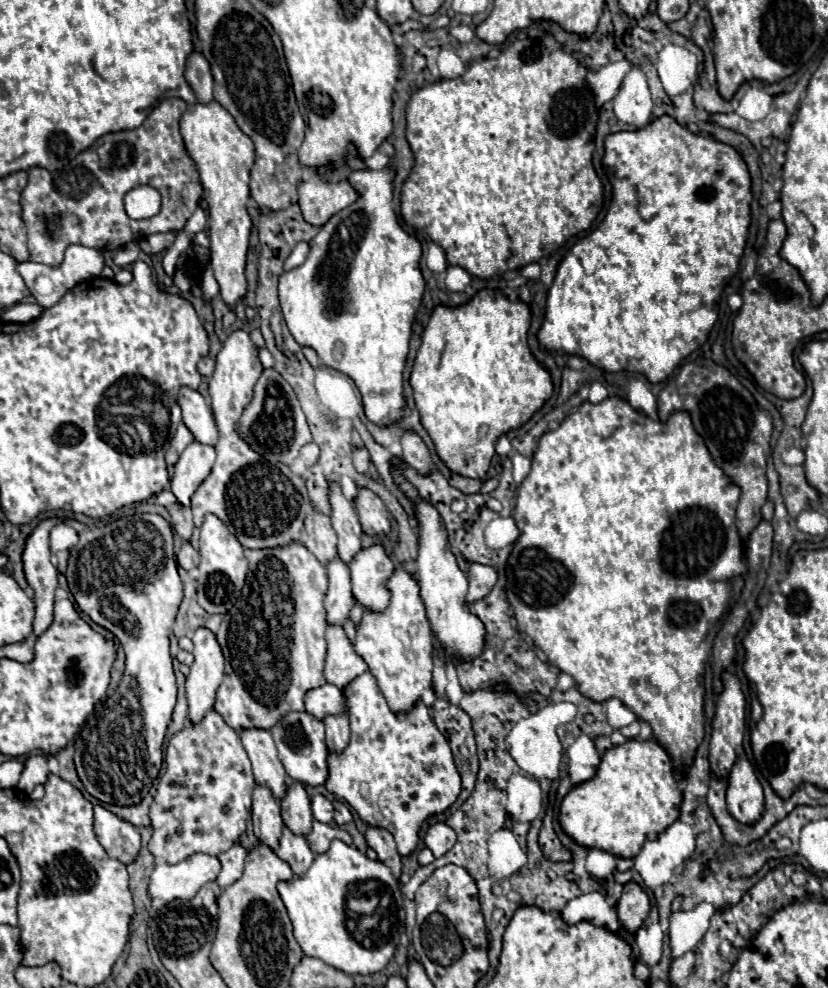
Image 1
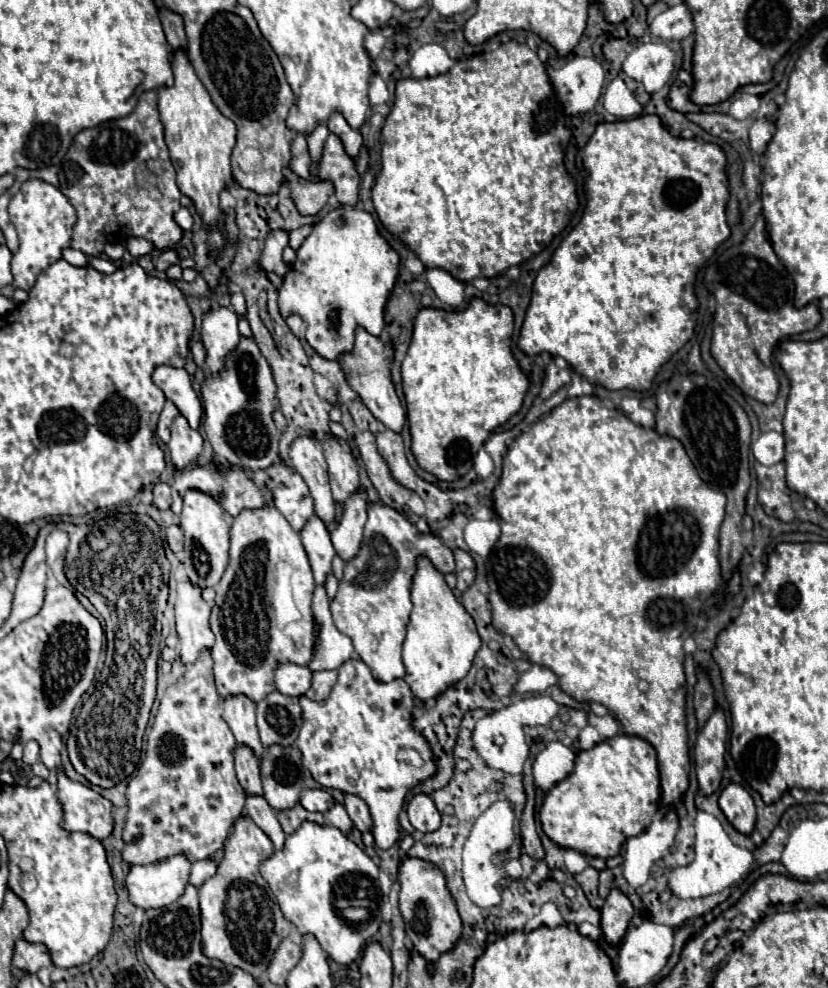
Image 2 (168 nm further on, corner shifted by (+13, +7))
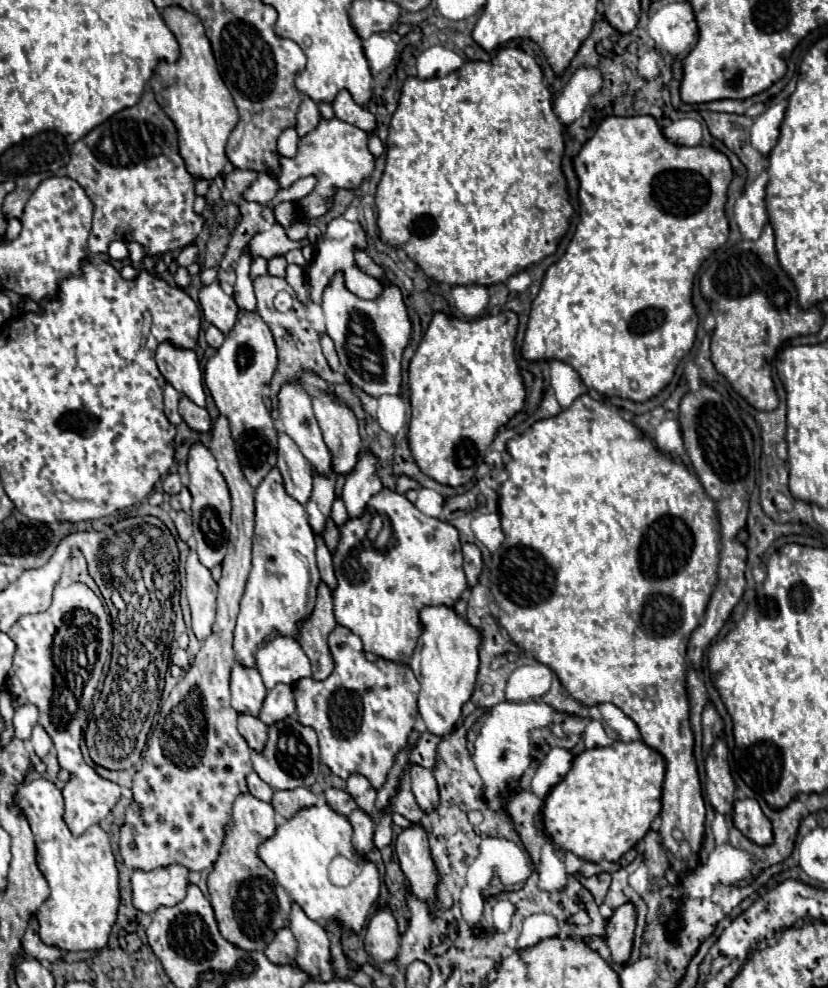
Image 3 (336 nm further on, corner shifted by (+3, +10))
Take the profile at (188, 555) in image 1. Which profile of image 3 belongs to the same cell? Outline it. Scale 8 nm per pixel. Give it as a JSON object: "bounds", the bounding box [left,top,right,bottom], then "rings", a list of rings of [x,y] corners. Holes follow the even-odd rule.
{"bounds":[175,512,193,540],"rings":[[[177,512],[175,514],[175,528],[177,528],[177,532],[179,532],[179,536],[181,536],[181,540],[189,540],[189,536],[193,534],[193,524],[191,524],[191,516],[187,514],[187,512]]]}

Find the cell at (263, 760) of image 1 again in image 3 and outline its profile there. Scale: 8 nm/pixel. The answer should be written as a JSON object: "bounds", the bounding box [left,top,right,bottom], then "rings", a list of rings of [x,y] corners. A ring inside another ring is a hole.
{"bounds":[231,662,267,716],"rings":[[[235,662],[231,670],[231,706],[237,712],[259,716],[265,694],[267,694],[267,688],[261,680],[259,670],[247,668],[247,666],[241,666],[241,662]]]}

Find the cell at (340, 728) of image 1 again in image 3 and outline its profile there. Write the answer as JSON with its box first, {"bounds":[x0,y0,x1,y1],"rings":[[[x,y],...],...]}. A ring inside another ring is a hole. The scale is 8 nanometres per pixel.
{"bounds":[299,582,337,680],"rings":[[[325,582],[317,586],[317,600],[313,614],[301,622],[299,644],[311,660],[311,670],[315,680],[325,680],[333,670],[333,658],[327,646],[329,632],[337,626],[333,614],[331,590]]]}

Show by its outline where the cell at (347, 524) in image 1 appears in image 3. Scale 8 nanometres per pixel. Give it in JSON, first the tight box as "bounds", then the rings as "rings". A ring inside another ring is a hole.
{"bounds":[277,382,331,474],"rings":[[[287,382],[285,386],[281,386],[281,390],[277,392],[277,410],[279,410],[279,426],[285,434],[289,434],[295,444],[299,446],[299,450],[303,452],[303,456],[323,474],[329,472],[331,468],[331,454],[329,454],[329,448],[325,446],[323,442],[323,436],[321,436],[321,430],[317,426],[317,420],[315,420],[315,414],[313,414],[313,408],[311,408],[311,398],[305,390],[305,384],[303,382]]]}

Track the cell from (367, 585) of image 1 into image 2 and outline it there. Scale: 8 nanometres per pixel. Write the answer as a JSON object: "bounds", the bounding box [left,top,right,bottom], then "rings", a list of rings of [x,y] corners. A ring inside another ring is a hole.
{"bounds":[331,489,367,563],"rings":[[[359,489],[353,497],[345,501],[341,511],[341,521],[335,531],[331,531],[331,541],[337,555],[347,563],[355,553],[359,553],[359,545],[363,543],[363,527],[367,521],[367,495]]]}

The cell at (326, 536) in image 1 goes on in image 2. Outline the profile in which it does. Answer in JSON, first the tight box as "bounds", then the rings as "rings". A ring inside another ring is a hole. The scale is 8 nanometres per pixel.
{"bounds":[267,463,315,531],"rings":[[[285,463],[267,469],[267,487],[273,491],[273,503],[295,531],[315,515],[313,501],[305,481]]]}

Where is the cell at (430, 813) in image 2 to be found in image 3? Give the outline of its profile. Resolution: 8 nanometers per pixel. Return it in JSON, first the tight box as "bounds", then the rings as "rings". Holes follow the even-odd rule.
{"bounds":[409,766,439,812],"rings":[[[409,766],[409,774],[411,774],[411,788],[415,794],[417,804],[421,806],[423,812],[431,812],[437,808],[439,804],[439,790],[437,790],[437,782],[431,770],[425,770],[423,766]]]}

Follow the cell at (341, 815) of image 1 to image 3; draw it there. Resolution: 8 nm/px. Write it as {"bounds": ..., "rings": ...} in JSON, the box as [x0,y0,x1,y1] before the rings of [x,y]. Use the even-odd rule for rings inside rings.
{"bounds":[349,808,373,858],"rings":[[[357,808],[349,816],[349,822],[353,826],[353,848],[361,854],[361,858],[365,858],[365,854],[373,848],[373,820]]]}

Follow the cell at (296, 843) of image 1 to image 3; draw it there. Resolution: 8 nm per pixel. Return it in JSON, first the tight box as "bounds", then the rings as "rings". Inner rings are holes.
{"bounds":[247,772,273,802],"rings":[[[251,772],[251,774],[247,776],[247,788],[249,788],[249,792],[251,792],[255,798],[259,798],[259,800],[263,800],[263,802],[271,802],[273,790],[271,790],[271,786],[269,786],[267,782],[263,782],[263,780],[257,776],[257,772]]]}

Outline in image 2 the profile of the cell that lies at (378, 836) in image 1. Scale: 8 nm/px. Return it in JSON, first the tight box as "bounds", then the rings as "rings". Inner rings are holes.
{"bounds":[345,795,373,833],"rings":[[[347,795],[345,797],[345,809],[353,821],[353,825],[361,831],[361,833],[367,833],[367,831],[373,831],[373,819],[369,815],[369,809],[367,805],[355,797],[355,795]]]}

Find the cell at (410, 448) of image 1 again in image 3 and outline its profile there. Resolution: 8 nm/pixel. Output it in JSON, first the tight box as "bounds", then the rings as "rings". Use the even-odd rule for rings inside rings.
{"bounds":[321,250,411,398],"rings":[[[355,250],[357,268],[383,282],[383,290],[375,300],[357,298],[347,290],[341,274],[333,276],[333,282],[325,288],[321,308],[325,314],[327,334],[333,338],[337,354],[341,358],[341,370],[345,376],[373,398],[383,394],[399,394],[401,390],[401,354],[409,342],[411,322],[401,290],[393,286],[381,266],[377,266],[365,250]]]}

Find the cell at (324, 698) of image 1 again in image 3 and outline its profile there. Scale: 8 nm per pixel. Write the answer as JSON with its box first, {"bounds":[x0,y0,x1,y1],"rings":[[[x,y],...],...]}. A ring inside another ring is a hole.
{"bounds":[255,636,311,688],"rings":[[[277,636],[263,642],[255,654],[257,668],[263,676],[263,684],[273,688],[275,684],[293,684],[299,678],[311,676],[311,664],[295,638]]]}

